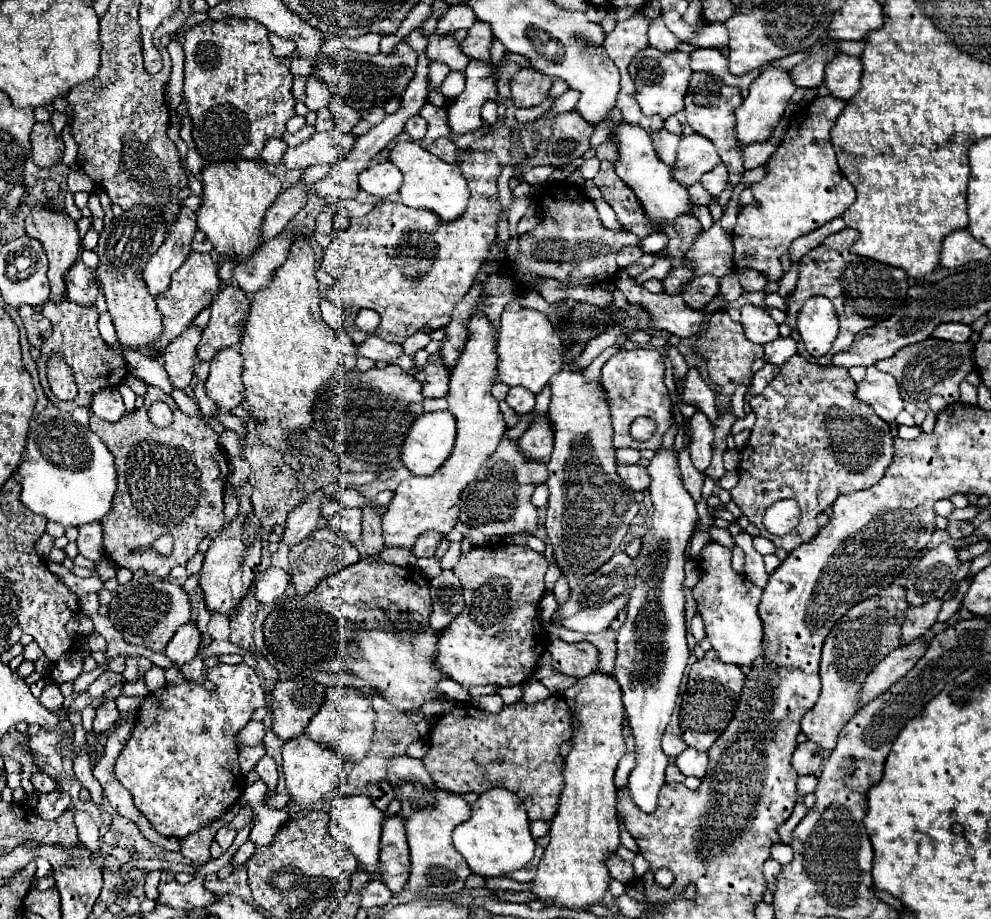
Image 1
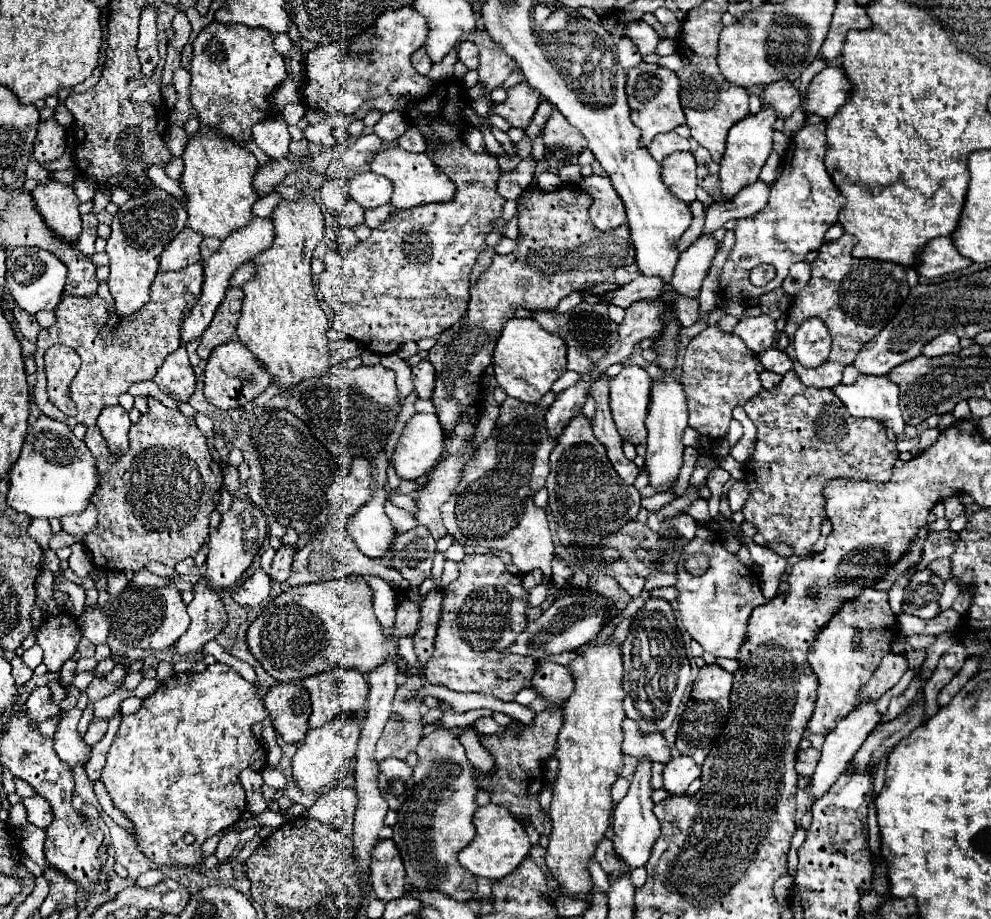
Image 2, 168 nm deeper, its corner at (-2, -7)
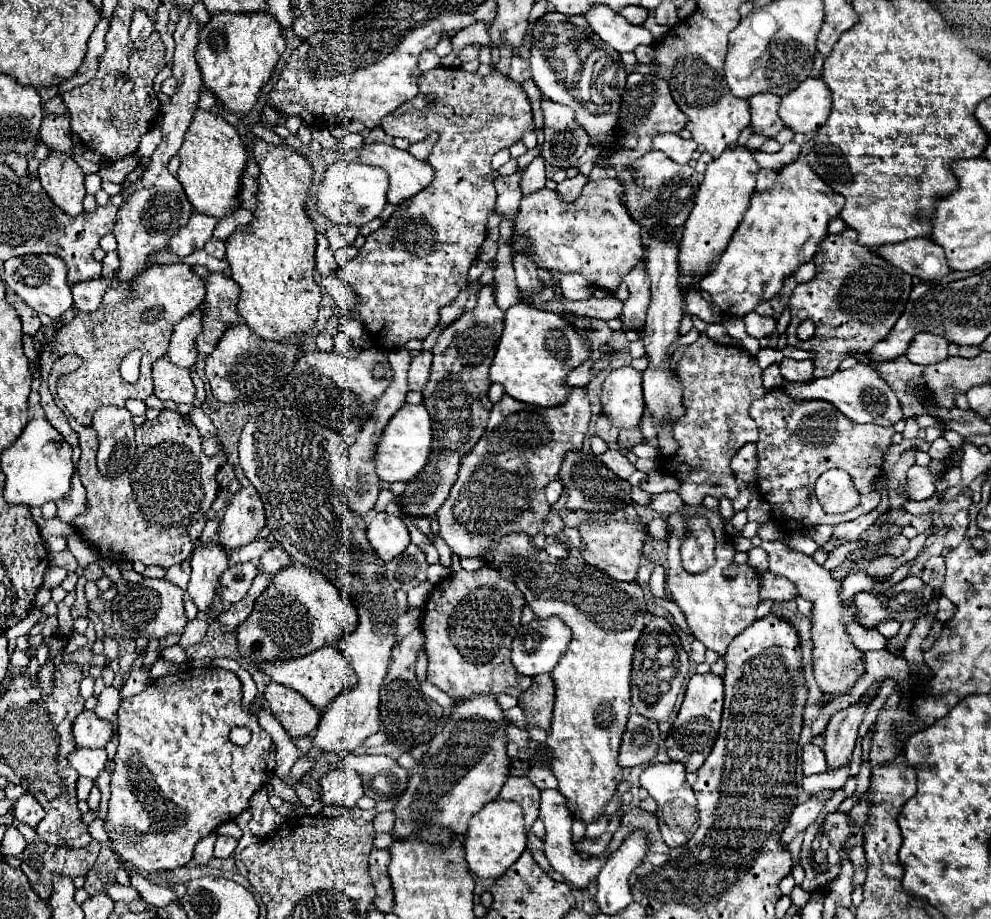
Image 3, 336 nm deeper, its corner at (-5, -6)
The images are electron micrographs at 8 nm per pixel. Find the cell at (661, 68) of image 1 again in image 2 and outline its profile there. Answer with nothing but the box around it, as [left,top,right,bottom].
[626,63,686,147]

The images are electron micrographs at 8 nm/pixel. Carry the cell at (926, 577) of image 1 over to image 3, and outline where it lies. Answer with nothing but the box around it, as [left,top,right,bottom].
[855,576,933,628]

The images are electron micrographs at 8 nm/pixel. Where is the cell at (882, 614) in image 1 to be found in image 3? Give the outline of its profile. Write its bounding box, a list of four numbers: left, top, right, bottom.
[763,542,865,700]

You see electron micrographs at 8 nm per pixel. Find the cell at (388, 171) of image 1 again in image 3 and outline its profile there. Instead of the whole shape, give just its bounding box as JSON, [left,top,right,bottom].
[317,160,389,226]

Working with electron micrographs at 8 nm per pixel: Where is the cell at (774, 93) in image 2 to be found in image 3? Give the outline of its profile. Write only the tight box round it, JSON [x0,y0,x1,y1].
[749,94,783,136]

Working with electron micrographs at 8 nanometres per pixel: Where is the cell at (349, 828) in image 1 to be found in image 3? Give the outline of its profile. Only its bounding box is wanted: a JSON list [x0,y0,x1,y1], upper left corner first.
[319,768,363,808]

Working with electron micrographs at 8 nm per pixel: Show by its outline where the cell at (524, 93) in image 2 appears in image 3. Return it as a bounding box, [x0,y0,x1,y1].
[337,68,535,350]

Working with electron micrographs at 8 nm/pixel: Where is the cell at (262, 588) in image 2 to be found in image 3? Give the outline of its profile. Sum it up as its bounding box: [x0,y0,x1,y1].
[221,562,257,604]

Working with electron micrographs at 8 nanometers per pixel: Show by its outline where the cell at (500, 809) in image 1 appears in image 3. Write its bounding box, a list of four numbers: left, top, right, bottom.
[463,800,527,878]

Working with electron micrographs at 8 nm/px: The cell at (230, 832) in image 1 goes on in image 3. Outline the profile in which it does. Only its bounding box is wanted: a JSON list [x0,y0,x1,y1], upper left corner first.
[215,836,237,858]

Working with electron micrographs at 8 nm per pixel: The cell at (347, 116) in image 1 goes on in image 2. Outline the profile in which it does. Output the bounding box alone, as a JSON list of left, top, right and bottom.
[300,7,436,114]

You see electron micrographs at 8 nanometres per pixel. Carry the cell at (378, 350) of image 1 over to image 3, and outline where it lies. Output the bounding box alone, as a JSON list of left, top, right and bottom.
[315,332,335,352]

